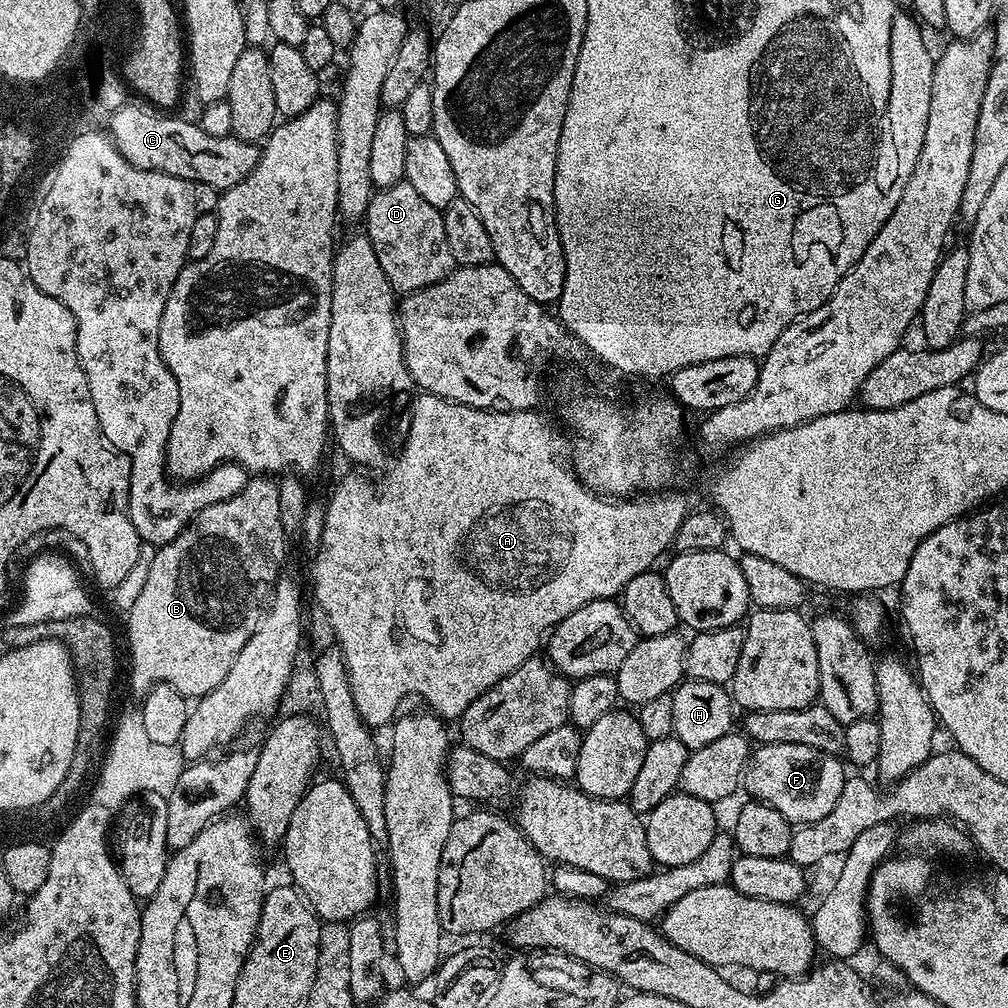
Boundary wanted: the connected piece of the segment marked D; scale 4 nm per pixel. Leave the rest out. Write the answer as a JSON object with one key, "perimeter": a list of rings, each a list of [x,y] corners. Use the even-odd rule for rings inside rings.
{"perimeter":[[[406,182],[373,191],[368,204],[367,224],[368,241],[374,246],[374,254],[378,254],[382,270],[386,270],[392,291],[397,294],[434,286],[457,267],[446,240],[443,211],[430,206],[430,202],[424,201],[414,191],[414,186]]]}

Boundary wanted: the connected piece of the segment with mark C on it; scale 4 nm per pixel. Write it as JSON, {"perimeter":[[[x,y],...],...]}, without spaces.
{"perimeter":[[[125,102],[121,108],[114,110],[107,117],[107,135],[111,136],[112,143],[120,151],[122,158],[126,158],[126,162],[130,162],[142,170],[165,172],[174,178],[182,178],[183,180],[197,180],[217,190],[223,190],[242,182],[242,178],[246,178],[250,174],[250,170],[254,170],[260,157],[260,148],[253,141],[240,140],[233,135],[210,138],[210,134],[206,134],[206,130],[202,130],[199,123],[192,121],[191,124],[188,120],[179,120],[178,117],[172,116],[176,114],[169,114],[154,104],[132,103]]]}

